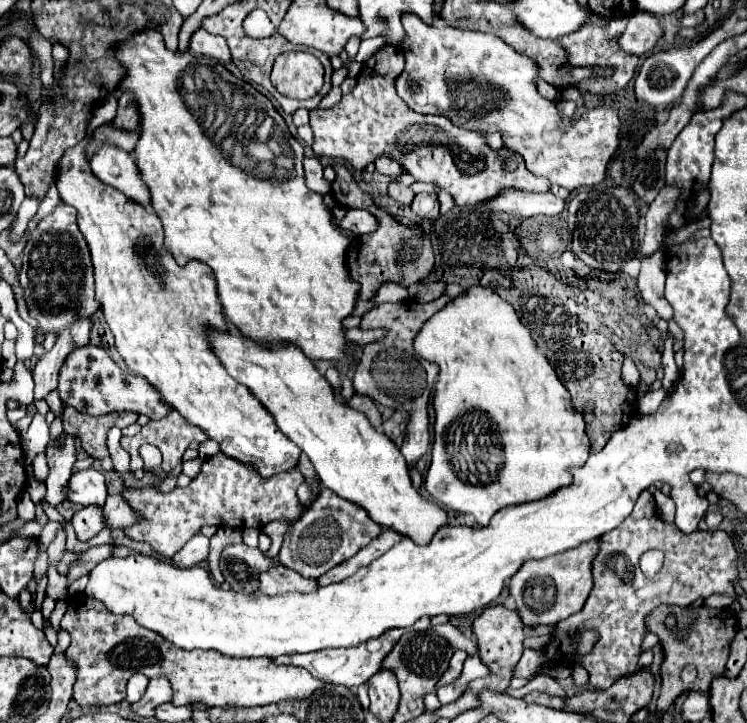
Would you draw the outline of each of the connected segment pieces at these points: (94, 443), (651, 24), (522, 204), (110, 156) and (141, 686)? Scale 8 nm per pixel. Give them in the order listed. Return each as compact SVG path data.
M65 407L63 413L63 431L81 439L81 449L89 453L93 459L101 461L103 471L113 471L113 463L109 457L109 451L105 447L107 431L111 427L127 427L137 421L137 413L111 413L111 415L101 415L101 417L91 417L75 411L73 407Z
M637 11L633 17L629 17L627 29L619 37L619 45L627 53L645 55L657 45L661 35L663 35L663 29L661 29L657 17L651 13L645 13L645 11Z
M507 189L499 197L485 201L487 207L495 211L505 211L515 217L533 217L533 215L557 215L565 209L565 201L557 199L551 193L533 195L517 189Z
M103 145L91 159L91 171L99 181L115 187L131 201L137 201L143 207L149 205L151 197L147 195L147 187L143 187L143 179L139 179L139 173L135 171L135 157L131 153L113 145Z
M133 675L127 683L127 703L135 703L139 697L143 697L147 683L149 679L145 675Z

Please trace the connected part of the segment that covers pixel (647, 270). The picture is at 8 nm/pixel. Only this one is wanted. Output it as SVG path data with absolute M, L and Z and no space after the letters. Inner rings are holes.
M653 253L651 257L641 257L641 273L637 279L639 293L645 303L649 303L657 315L665 321L673 317L673 307L667 303L663 297L663 285L665 285L665 255L663 253Z

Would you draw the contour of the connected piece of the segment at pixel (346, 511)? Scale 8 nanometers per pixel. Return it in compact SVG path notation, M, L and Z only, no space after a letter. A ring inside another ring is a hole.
M321 489L317 501L285 533L279 551L279 563L297 571L303 577L317 579L325 571L333 569L335 565L353 557L365 545L369 545L371 539L379 535L379 531L381 527L377 527L377 523L371 521L363 507L337 497L329 489Z

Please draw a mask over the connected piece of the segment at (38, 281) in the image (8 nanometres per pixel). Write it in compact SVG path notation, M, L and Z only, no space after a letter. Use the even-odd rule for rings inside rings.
M59 203L53 213L45 215L31 231L23 251L19 281L25 289L29 313L39 321L41 329L59 333L79 317L89 317L99 309L93 289L93 265L87 241L77 227L77 211Z

